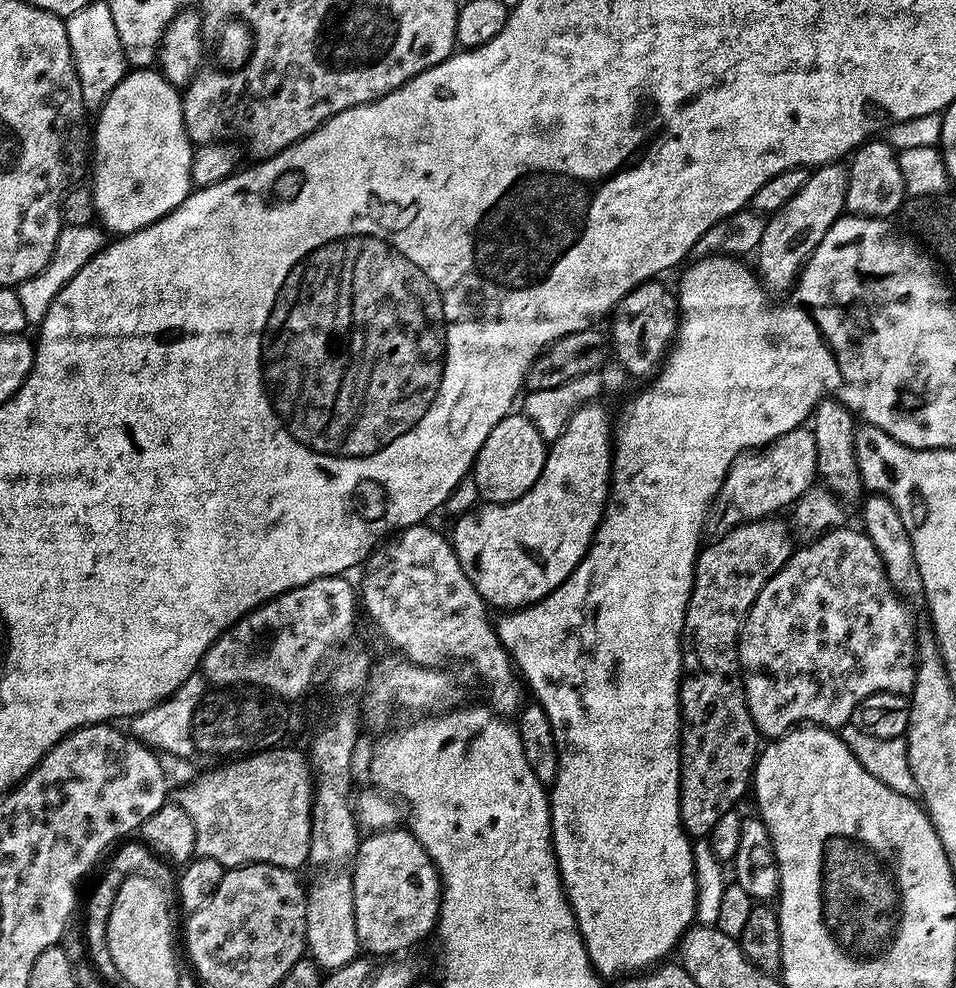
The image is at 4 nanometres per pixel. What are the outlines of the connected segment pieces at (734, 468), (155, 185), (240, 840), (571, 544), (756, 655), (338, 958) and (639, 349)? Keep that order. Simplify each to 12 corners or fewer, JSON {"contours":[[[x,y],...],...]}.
{"contours":[[[811,427],[744,453],[710,509],[723,534],[817,483]],[[137,67],[100,104],[92,197],[129,236],[193,191],[182,96]],[[232,758],[175,793],[196,856],[300,870],[310,760]],[[582,405],[522,498],[450,532],[493,609],[546,599],[610,499],[614,424]],[[859,527],[797,547],[740,627],[756,730],[911,693],[917,629]],[[347,871],[307,889],[306,952],[321,970],[361,951]],[[640,284],[610,313],[610,352],[647,381],[680,327],[675,291]]]}

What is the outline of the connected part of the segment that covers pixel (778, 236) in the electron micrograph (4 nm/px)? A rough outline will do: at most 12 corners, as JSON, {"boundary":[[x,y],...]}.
{"boundary":[[848,169],[809,171],[767,217],[755,250],[769,293],[800,279],[826,230],[845,215]]}

